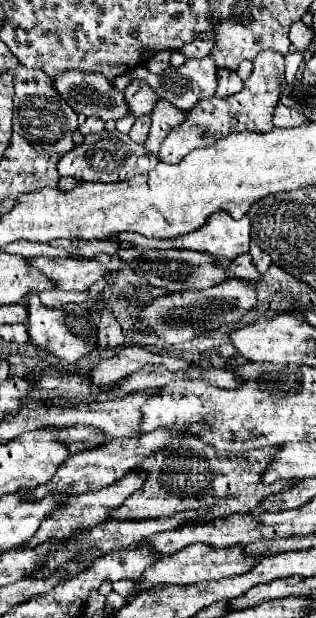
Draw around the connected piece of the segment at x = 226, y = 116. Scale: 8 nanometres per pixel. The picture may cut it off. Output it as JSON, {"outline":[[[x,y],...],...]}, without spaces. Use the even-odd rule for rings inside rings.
{"outline":[[[265,50],[261,54],[257,54],[257,58],[253,60],[253,72],[251,76],[245,80],[245,88],[239,94],[233,94],[229,98],[207,98],[197,102],[191,110],[187,110],[187,118],[183,120],[183,124],[171,128],[171,132],[165,136],[163,144],[161,144],[161,152],[159,152],[159,160],[165,164],[177,164],[181,162],[181,158],[185,158],[185,154],[189,154],[189,150],[195,148],[205,148],[205,146],[213,146],[213,142],[233,134],[233,132],[269,132],[273,130],[273,110],[279,102],[279,82],[285,82],[283,76],[285,68],[283,68],[283,56],[273,52],[273,50]]]}

